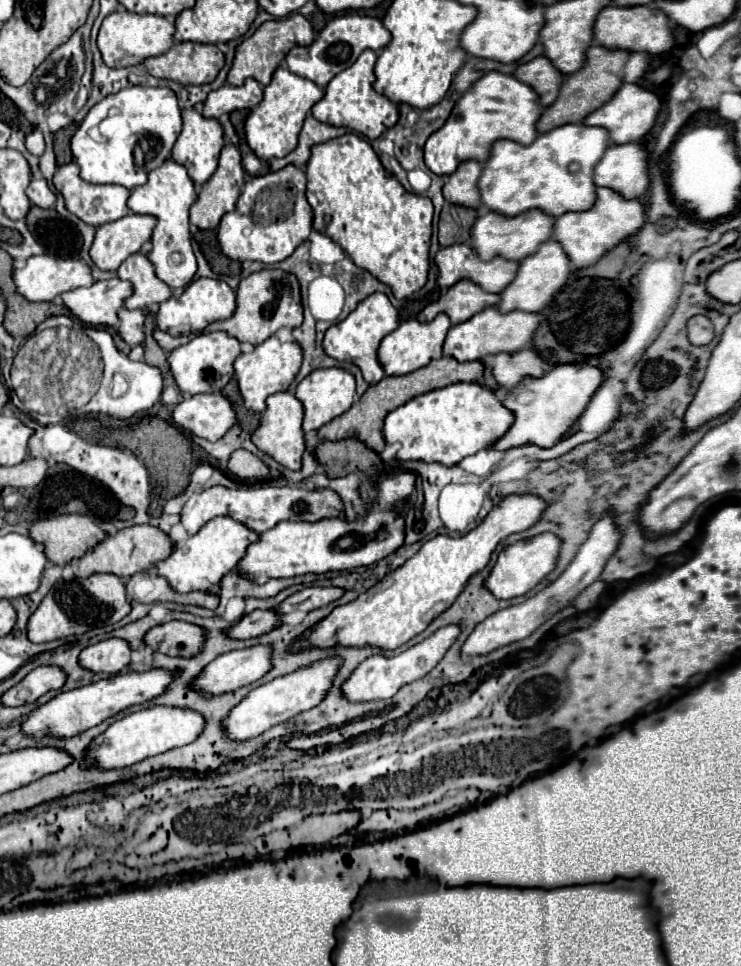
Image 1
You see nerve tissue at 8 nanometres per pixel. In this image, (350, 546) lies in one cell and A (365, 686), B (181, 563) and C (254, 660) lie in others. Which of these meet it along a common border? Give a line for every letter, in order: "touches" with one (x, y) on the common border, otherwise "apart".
A: apart
B: touches (245, 552)
C: apart

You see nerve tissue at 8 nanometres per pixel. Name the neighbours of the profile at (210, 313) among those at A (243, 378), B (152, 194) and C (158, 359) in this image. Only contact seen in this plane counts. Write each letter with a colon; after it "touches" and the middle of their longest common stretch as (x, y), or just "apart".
A: apart
B: touches (188, 285)
C: touches (154, 319)

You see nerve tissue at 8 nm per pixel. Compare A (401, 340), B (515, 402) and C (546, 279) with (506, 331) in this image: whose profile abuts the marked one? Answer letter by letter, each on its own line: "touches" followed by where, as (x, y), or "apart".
A: touches (444, 339)
B: apart
C: touches (512, 311)

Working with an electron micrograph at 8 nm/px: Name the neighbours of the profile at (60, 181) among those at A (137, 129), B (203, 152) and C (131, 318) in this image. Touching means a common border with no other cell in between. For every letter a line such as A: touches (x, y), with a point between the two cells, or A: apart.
A: touches (97, 183)
B: apart
C: apart

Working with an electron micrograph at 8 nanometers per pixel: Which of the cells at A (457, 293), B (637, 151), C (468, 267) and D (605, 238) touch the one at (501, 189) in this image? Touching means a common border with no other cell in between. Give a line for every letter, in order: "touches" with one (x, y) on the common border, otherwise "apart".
A: apart
B: touches (595, 166)
C: apart
D: touches (581, 211)

